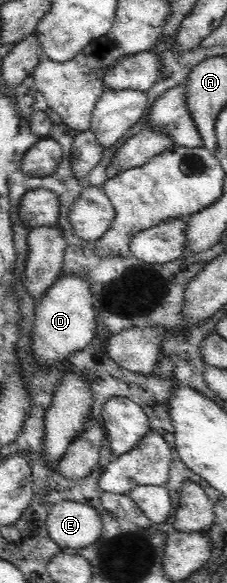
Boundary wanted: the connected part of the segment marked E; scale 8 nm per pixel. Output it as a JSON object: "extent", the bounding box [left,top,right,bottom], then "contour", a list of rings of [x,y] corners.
{"extent":[47,500,103,550],"contour":[[[61,500],[47,515],[47,532],[62,548],[77,550],[94,544],[103,530],[103,519],[90,505]]]}

